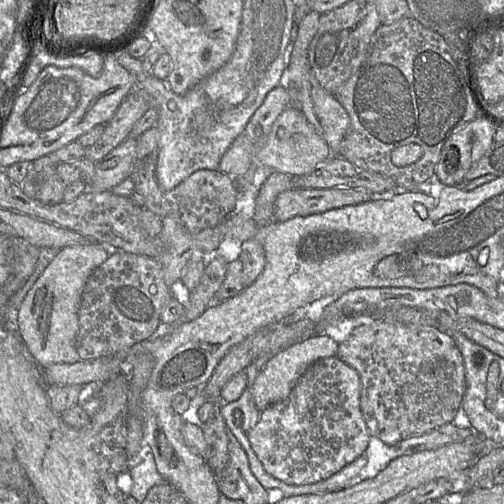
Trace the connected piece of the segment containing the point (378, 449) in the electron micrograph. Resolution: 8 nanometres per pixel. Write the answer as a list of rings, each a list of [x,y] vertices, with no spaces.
[[[371,436],[366,450],[358,457],[366,457],[368,462],[353,479],[353,483],[356,485],[364,480],[375,477],[392,460],[403,455],[398,444],[385,444],[379,438]]]

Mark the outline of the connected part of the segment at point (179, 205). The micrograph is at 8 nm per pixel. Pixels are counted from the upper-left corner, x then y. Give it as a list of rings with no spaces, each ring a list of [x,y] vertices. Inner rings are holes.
[[[156,126],[143,132],[137,138],[137,148],[129,178],[135,191],[144,197],[145,209],[161,218],[166,216],[179,219],[187,230],[193,233],[212,228],[223,222],[234,210],[238,187],[236,180],[219,170],[199,170],[171,190],[163,190],[156,179],[158,158],[158,136]]]

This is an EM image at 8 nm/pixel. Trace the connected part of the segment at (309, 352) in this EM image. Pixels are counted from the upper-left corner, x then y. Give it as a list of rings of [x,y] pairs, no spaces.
[[[324,333],[315,334],[302,341],[294,342],[276,352],[258,373],[251,386],[251,394],[256,407],[262,411],[267,406],[285,399],[300,376],[315,361],[337,356],[338,343]]]

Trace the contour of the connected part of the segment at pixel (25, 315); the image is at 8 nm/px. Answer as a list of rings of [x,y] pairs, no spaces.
[[[98,242],[64,247],[57,252],[25,295],[17,311],[16,332],[27,350],[43,367],[51,364],[75,363],[80,360],[75,348],[75,338],[78,331],[78,309],[85,283],[90,274],[117,250],[111,244]]]

